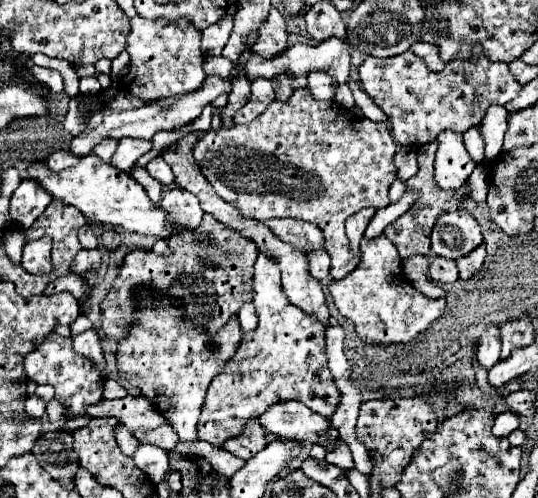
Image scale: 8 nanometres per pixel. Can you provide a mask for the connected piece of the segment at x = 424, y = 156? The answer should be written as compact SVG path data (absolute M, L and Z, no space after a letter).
M432 141L428 143L426 147L420 147L418 149L418 175L408 179L406 181L407 191L415 193L422 193L418 203L408 209L402 217L398 217L394 223L390 223L386 229L384 229L384 235L396 245L398 253L402 259L414 255L414 253L420 253L420 255L428 255L430 253L430 231L436 223L436 219L442 215L442 213L448 213L448 211L456 211L462 207L462 201L470 197L470 185L464 183L458 191L442 191L436 181L434 181L434 155L436 155L436 147L438 147L438 141Z

